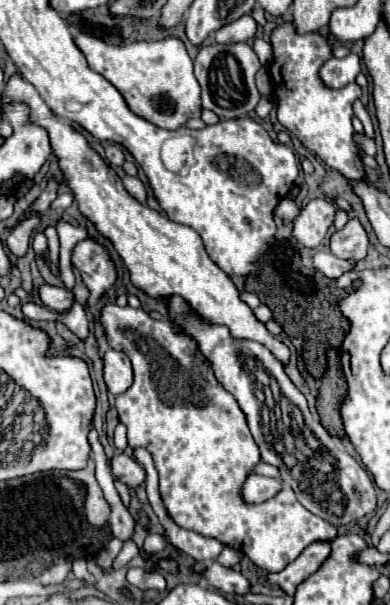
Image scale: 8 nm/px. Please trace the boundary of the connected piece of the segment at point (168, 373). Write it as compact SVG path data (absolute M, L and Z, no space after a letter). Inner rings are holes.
M104 305L100 311L100 323L104 327L108 345L112 349L124 351L130 357L134 369L134 383L130 389L116 395L118 419L128 427L128 447L144 447L150 451L160 475L160 495L164 507L180 527L214 537L220 543L242 551L252 563L270 573L282 571L308 545L316 541L332 541L338 535L338 529L332 523L312 515L306 507L302 507L288 487L268 503L246 505L240 499L240 483L244 483L248 471L258 465L260 451L248 431L244 413L240 411L236 399L232 399L232 395L228 395L228 391L224 391L216 379L212 379L212 369L208 367L208 361L196 351L194 339L178 333L172 321L154 321L144 309L132 309L128 305Z

